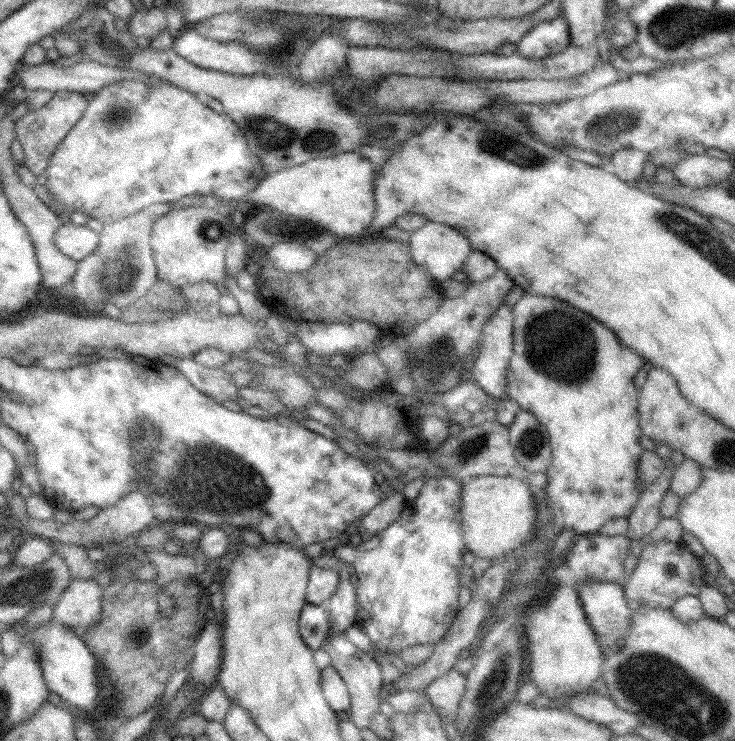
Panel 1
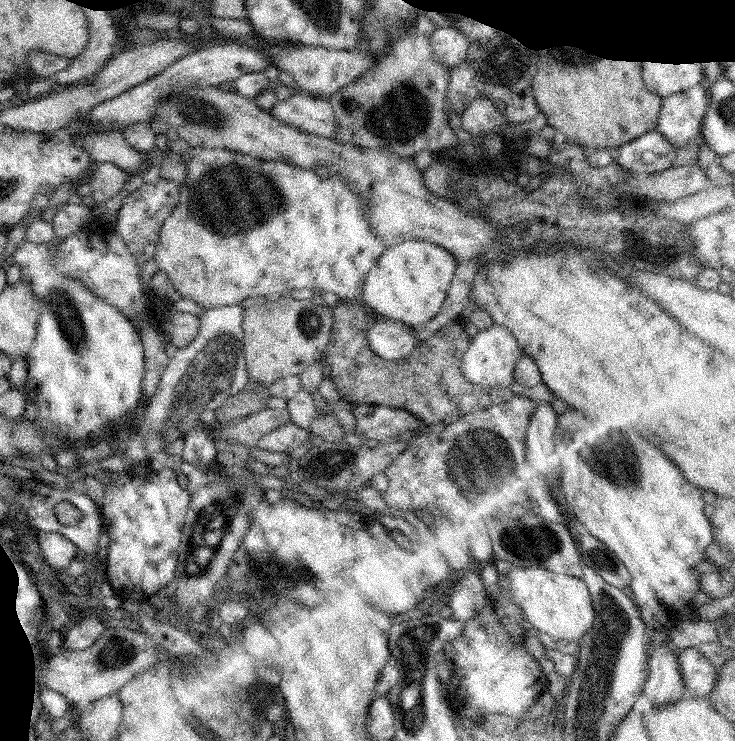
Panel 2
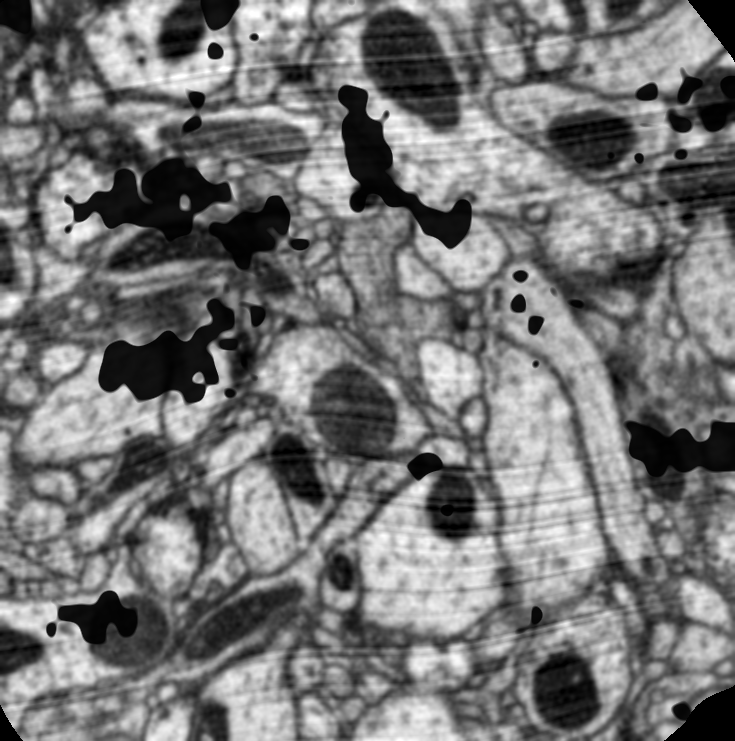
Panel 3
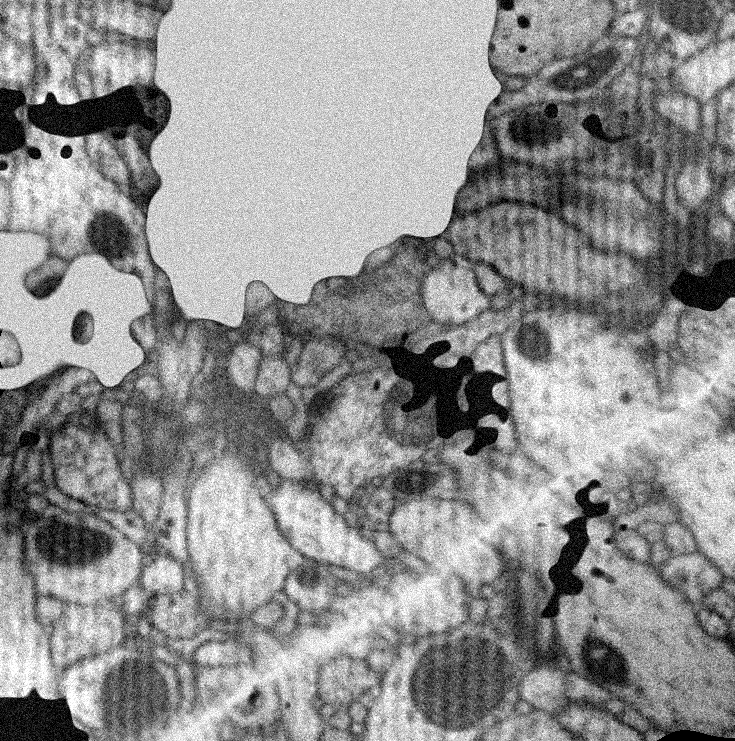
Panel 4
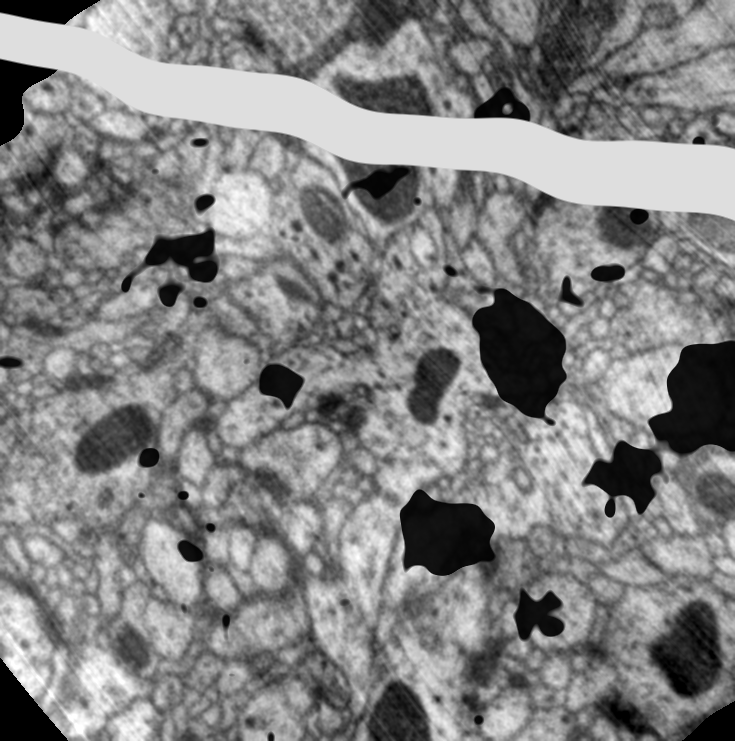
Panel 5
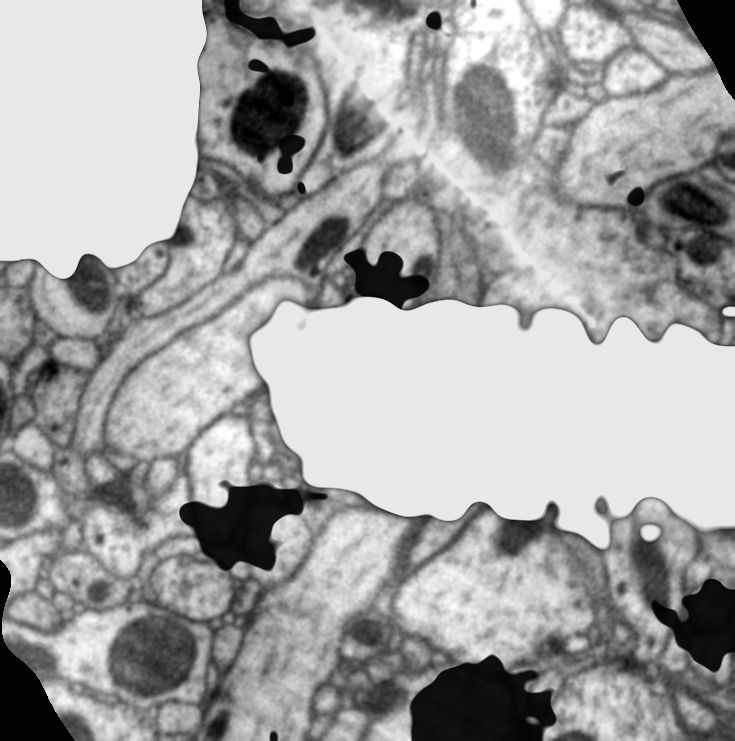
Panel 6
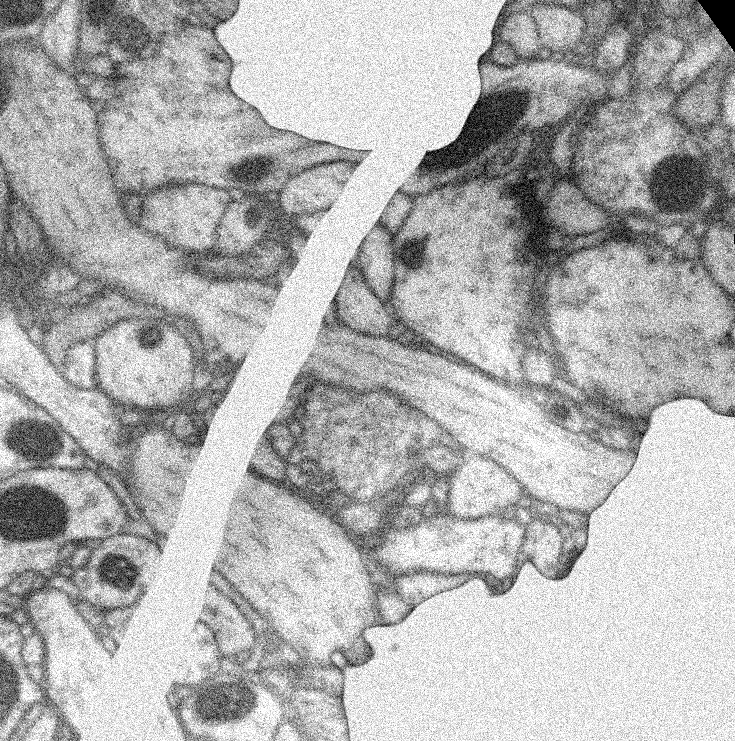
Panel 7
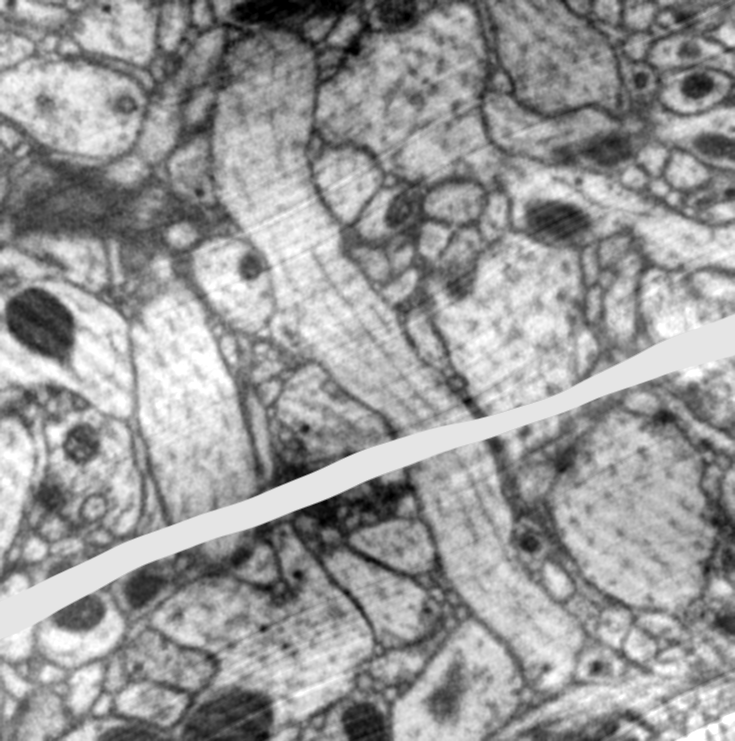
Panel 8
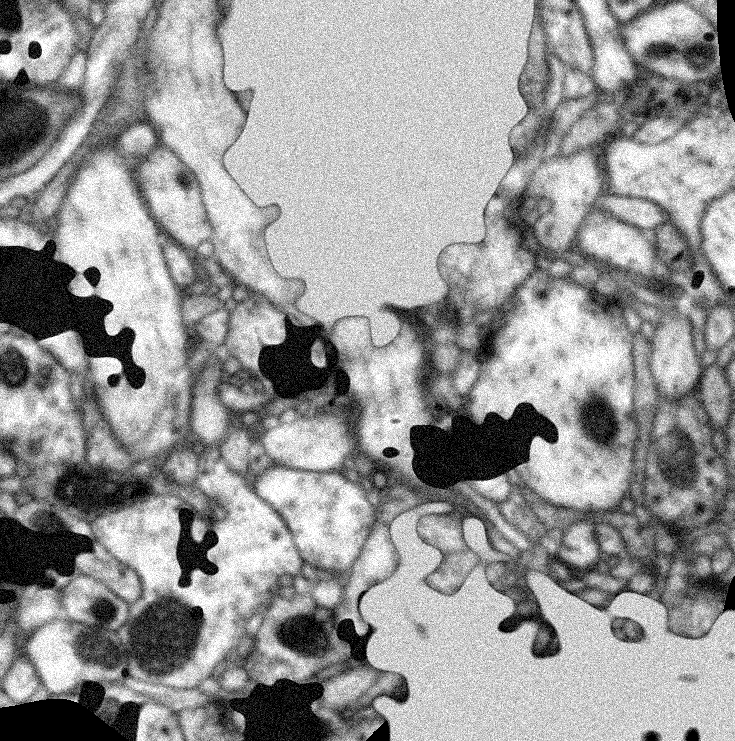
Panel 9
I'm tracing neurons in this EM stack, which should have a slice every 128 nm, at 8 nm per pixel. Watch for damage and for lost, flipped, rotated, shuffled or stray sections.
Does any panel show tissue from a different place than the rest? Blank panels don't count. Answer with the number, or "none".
5

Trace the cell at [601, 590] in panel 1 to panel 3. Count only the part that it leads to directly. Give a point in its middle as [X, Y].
[303, 668]

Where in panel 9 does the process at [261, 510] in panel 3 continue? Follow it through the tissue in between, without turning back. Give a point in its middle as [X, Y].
[315, 442]

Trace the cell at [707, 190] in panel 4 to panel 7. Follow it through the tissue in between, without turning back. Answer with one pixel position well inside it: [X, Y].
[520, 31]

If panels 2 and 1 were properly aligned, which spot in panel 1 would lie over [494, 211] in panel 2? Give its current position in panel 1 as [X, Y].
[407, 114]

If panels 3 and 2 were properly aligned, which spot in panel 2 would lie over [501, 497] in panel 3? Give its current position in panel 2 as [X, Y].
[595, 399]

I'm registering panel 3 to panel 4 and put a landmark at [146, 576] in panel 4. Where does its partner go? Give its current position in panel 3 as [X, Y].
[36, 344]

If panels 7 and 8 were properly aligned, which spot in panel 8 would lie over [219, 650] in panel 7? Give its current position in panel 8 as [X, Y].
[96, 528]

